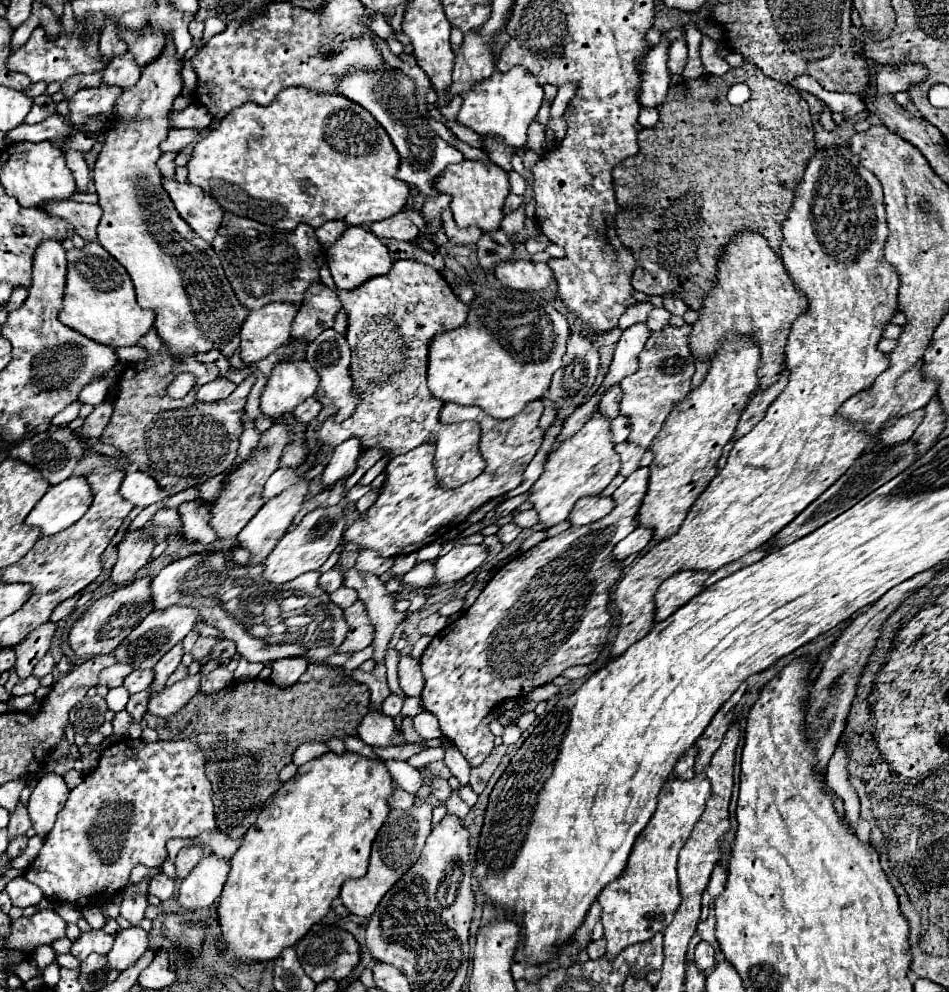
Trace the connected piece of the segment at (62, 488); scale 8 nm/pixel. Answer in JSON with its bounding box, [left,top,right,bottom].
[26,476,92,536]

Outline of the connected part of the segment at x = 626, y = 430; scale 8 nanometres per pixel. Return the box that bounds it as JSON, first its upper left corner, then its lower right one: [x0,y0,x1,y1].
[612,414,632,444]

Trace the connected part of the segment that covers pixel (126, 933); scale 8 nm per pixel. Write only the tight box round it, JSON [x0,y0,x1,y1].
[108,926,148,972]

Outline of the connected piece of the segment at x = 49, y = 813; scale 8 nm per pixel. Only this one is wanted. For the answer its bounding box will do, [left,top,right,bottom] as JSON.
[28,774,70,836]

